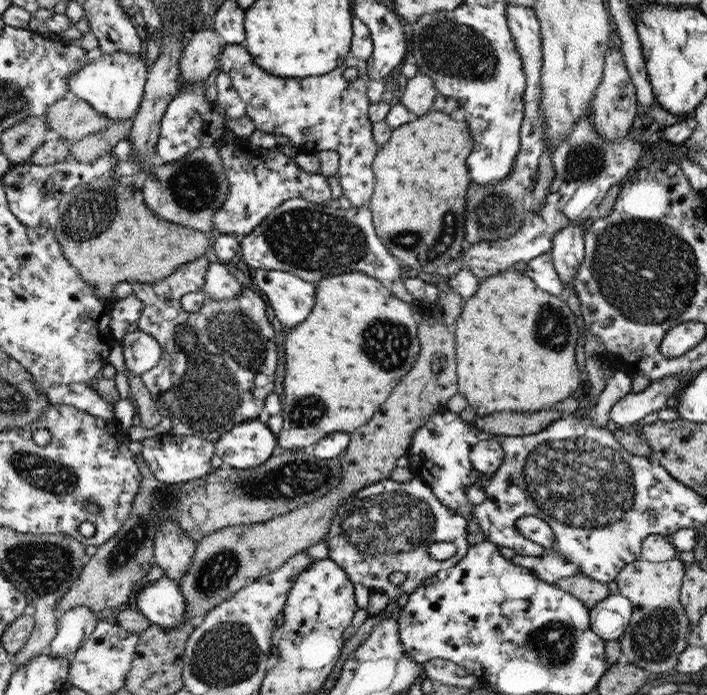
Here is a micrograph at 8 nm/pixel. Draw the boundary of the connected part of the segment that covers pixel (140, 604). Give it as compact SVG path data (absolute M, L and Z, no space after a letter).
M166 576L146 582L144 588L140 588L136 608L151 624L162 628L178 628L187 616L186 599L179 583Z

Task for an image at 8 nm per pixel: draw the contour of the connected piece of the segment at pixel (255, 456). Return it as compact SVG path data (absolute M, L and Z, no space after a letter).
M264 421L240 423L214 443L215 454L226 466L236 469L255 468L266 463L276 448L276 436Z

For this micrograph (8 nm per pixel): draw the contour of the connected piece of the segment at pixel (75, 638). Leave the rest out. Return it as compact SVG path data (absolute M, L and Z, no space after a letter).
M84 605L64 611L59 618L59 630L52 639L47 654L52 657L71 658L88 640L100 620L100 615Z

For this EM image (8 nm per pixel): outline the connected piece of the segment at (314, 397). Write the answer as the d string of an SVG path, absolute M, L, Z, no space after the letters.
M362 272L320 279L309 317L284 338L286 380L280 450L310 450L330 433L350 433L368 423L416 362L420 350L416 334L416 313L396 298L387 284Z

